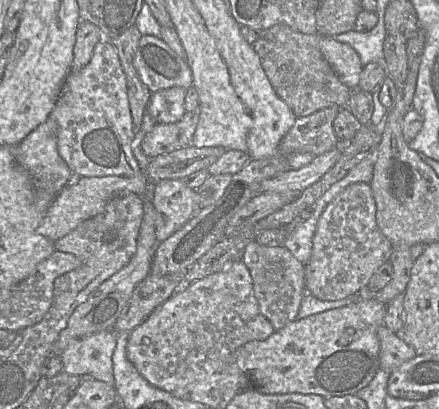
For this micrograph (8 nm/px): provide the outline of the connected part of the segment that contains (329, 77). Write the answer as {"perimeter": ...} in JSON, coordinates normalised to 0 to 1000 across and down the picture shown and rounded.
{"perimeter":[[[647,56],[588,78],[576,108],[597,164],[629,230],[656,257],[674,289],[695,286],[738,264],[770,257],[790,262],[802,218],[777,200],[727,117],[727,83],[690,83]]]}

